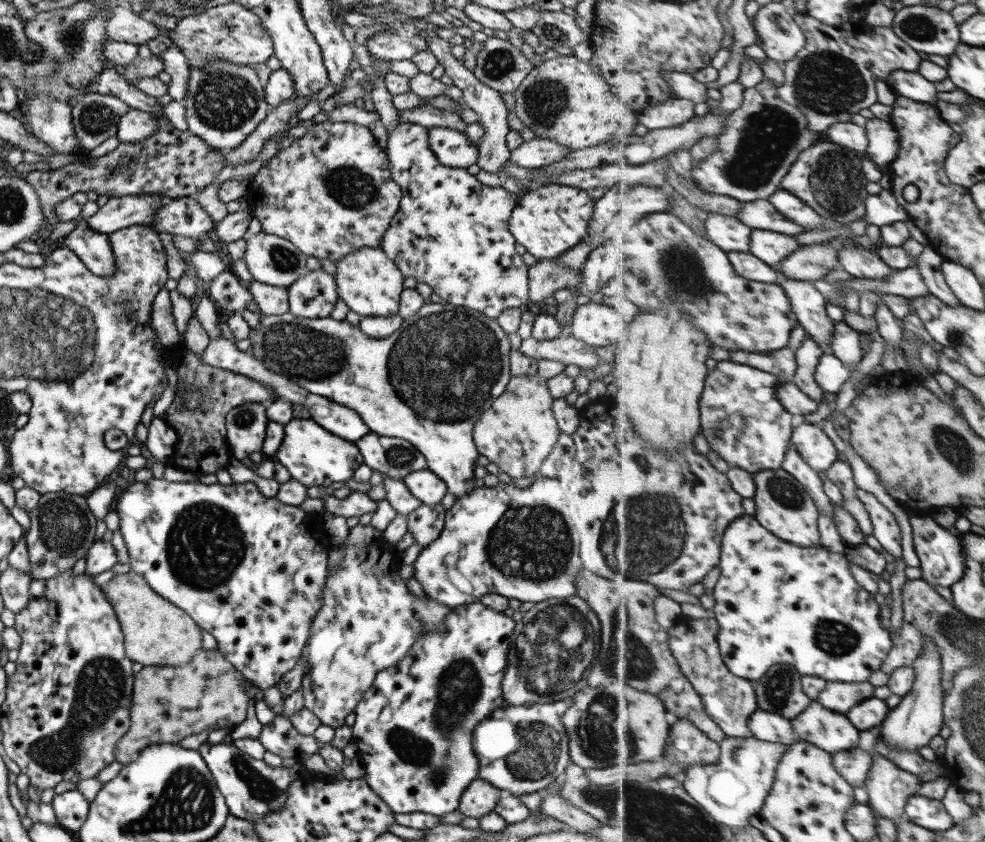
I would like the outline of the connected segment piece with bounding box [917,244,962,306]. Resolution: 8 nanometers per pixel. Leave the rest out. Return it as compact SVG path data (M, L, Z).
M928 244L923 254L918 258L917 267L923 275L925 284L928 286L929 292L940 298L943 302L957 306L960 300L954 293L954 290L948 285L942 264L945 258L931 244Z

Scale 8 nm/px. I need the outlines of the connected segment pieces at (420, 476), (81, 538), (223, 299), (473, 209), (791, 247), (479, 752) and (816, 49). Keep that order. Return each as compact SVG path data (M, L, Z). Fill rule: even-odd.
M427 468L407 473L401 481L422 504L437 504L446 493L444 482Z
M64 492L41 494L36 508L28 511L29 529L24 532L29 574L33 580L53 578L59 572L65 572L74 563L83 559L89 544L93 544L96 520L90 512L84 495Z
M230 270L220 272L205 286L207 297L225 314L241 312L247 302L252 300L245 285Z
M398 124L387 132L384 148L389 161L391 181L401 192L397 210L389 221L379 248L393 261L401 274L425 282L442 302L465 307L495 320L506 308L517 308L528 303L528 266L515 253L515 239L508 229L508 220L516 205L517 196L502 187L491 188L480 184L475 176L463 168L443 166L428 147L424 127Z
M753 229L751 237L751 250L761 260L774 267L797 252L802 247L797 238L772 230Z
M565 697L557 702L526 702L519 706L501 705L499 708L479 721L472 732L473 752L478 760L477 776L485 779L491 786L502 793L520 795L545 789L554 780L561 779L565 767L570 762L568 755L568 736L563 729L561 715L565 714L572 700Z
M796 12L794 19L799 23L801 30L804 30L806 46L794 60L782 64L784 83L778 87L776 95L785 103L801 109L807 116L811 130L825 132L833 124L851 122L853 114L859 114L859 110L863 109L870 110L872 105L878 104L877 80L887 83L894 71L921 69L921 54L903 41L891 27L875 27L864 21L849 21L844 25L831 26L823 24L809 14L799 12Z

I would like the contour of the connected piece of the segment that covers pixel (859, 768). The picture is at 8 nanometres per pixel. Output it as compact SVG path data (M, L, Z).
M859 747L841 751L832 755L836 769L845 777L845 780L853 786L861 787L866 780L873 764L873 755Z

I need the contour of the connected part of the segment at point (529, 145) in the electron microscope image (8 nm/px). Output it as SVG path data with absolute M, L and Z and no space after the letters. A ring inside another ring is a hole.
M533 136L530 140L514 148L509 160L517 166L525 168L539 168L562 159L570 150L555 141Z

